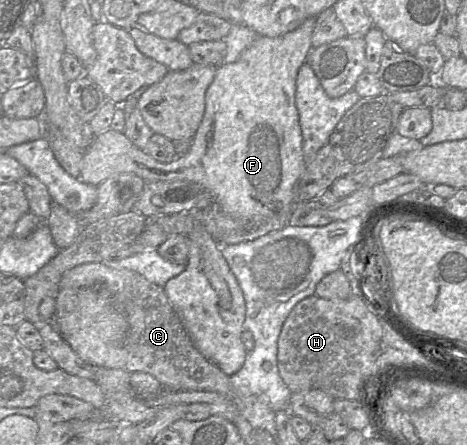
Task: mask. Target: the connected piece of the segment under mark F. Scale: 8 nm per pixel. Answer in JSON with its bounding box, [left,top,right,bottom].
[80,18,315,219]

